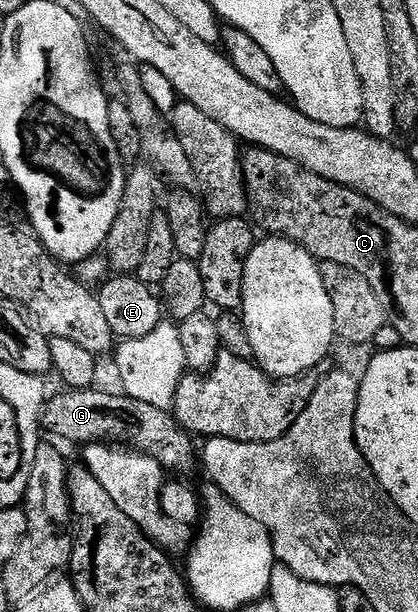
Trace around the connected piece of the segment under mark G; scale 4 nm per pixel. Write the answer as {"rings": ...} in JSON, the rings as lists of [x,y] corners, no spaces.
{"rings":[[[63,389],[63,394],[47,397],[42,408],[41,425],[50,434],[63,438],[66,442],[113,443],[130,447],[147,454],[161,464],[166,472],[175,470],[175,475],[186,476],[196,466],[195,439],[175,421],[170,410],[154,408],[143,401],[126,397],[122,392],[109,394],[106,390]]]}

